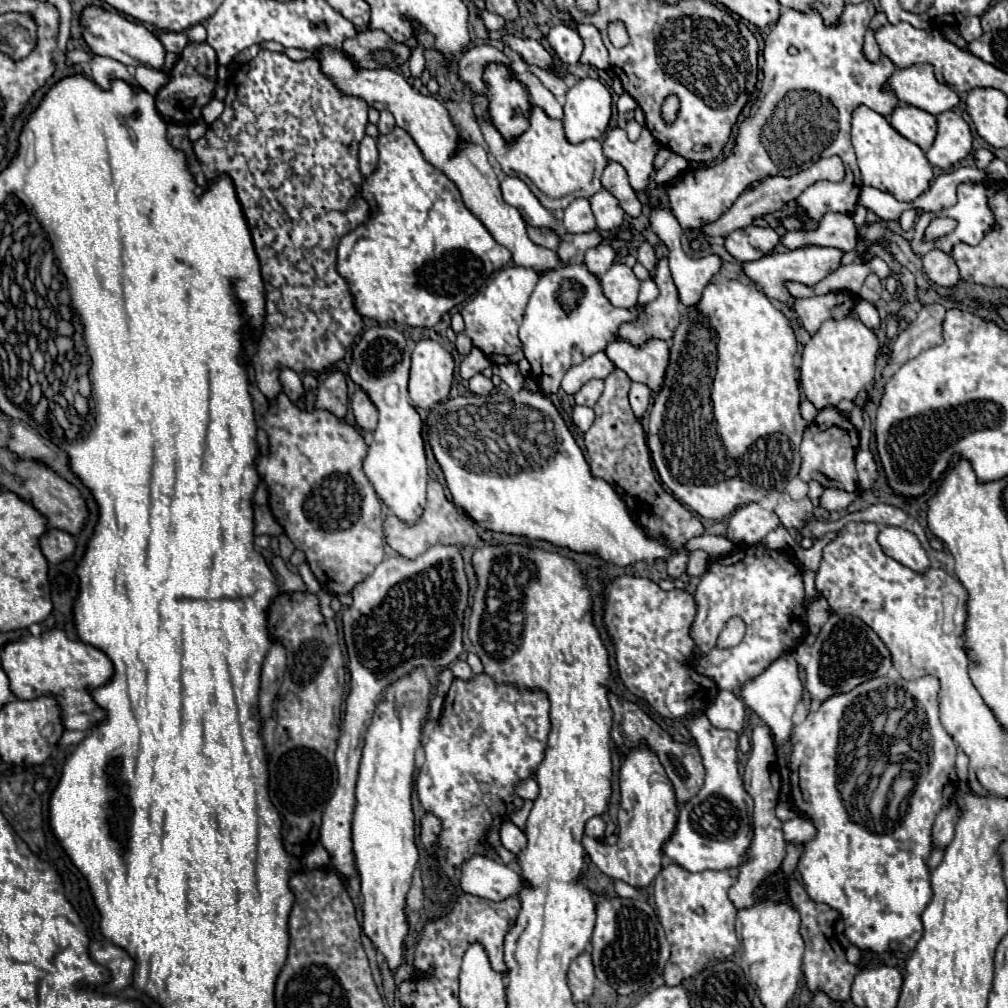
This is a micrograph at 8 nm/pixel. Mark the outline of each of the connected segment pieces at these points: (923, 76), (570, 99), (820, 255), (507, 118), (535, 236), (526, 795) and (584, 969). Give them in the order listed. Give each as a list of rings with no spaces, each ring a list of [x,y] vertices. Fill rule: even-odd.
[[[912,65],[896,69],[884,83],[884,91],[892,91],[900,101],[938,115],[958,105],[958,95],[934,79],[930,65]]]
[[[580,79],[566,93],[564,135],[570,143],[604,135],[612,113],[610,91],[598,79]]]
[[[804,247],[804,249],[794,249],[794,251],[778,251],[774,255],[766,255],[758,261],[752,263],[744,263],[742,265],[742,273],[756,285],[760,287],[760,291],[774,301],[786,303],[788,307],[794,307],[796,297],[792,297],[786,289],[786,281],[796,281],[796,283],[804,283],[808,287],[814,287],[818,281],[822,281],[828,273],[836,271],[840,267],[840,257],[842,251],[834,249],[834,247]]]
[[[490,65],[484,73],[488,85],[486,97],[490,99],[490,119],[498,121],[498,129],[514,139],[528,129],[528,93],[526,87],[516,81],[502,65]]]
[[[528,227],[528,237],[548,249],[556,249],[560,245],[560,235],[554,229],[538,229],[538,227]]]
[[[530,777],[530,779],[526,779],[526,781],[522,781],[522,783],[518,783],[516,785],[516,793],[522,797],[522,799],[536,799],[536,795],[538,795],[538,783],[536,783],[536,779],[534,777]]]
[[[584,953],[580,957],[576,957],[568,969],[568,987],[572,991],[572,999],[574,1003],[586,1001],[592,991],[594,991],[594,969],[592,969],[592,957],[590,953]]]

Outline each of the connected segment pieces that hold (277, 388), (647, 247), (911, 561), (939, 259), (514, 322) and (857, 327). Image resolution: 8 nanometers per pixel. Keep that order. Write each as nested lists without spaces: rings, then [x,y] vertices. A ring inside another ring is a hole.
[[[260,49],[254,59],[250,59],[248,63],[242,63],[232,75],[234,77],[228,79],[228,95],[224,99],[224,111],[208,127],[204,137],[200,137],[194,143],[194,153],[196,153],[198,161],[202,163],[202,169],[204,169],[204,175],[206,175],[208,181],[216,179],[222,173],[232,177],[234,187],[236,187],[236,195],[238,195],[240,205],[242,205],[242,211],[244,211],[248,225],[252,229],[250,233],[252,233],[252,241],[256,243],[256,255],[258,255],[260,265],[262,265],[262,279],[264,279],[264,287],[266,287],[266,317],[264,317],[266,323],[264,323],[264,329],[262,329],[262,337],[254,345],[254,353],[252,353],[252,339],[250,337],[246,337],[244,349],[246,349],[246,357],[248,357],[248,361],[254,369],[254,379],[256,379],[258,389],[266,395],[266,399],[276,399],[276,395],[282,391],[282,385],[280,385],[280,379],[278,379],[282,369],[288,367],[288,369],[296,371],[298,375],[304,375],[304,373],[312,373],[312,371],[318,373],[318,371],[338,363],[340,359],[344,359],[348,347],[354,343],[356,335],[360,335],[362,327],[364,327],[364,321],[362,321],[360,313],[356,311],[350,287],[348,287],[346,279],[342,275],[338,275],[338,271],[336,271],[336,247],[338,247],[342,235],[348,233],[348,229],[358,227],[360,223],[364,223],[364,219],[368,219],[368,211],[370,211],[366,199],[360,197],[360,187],[362,187],[364,177],[358,169],[358,145],[360,145],[360,139],[366,135],[368,105],[358,97],[342,95],[334,87],[334,83],[328,77],[324,77],[316,59],[292,61],[292,59],[288,59],[286,53]]]
[[[645,241],[639,246],[636,252],[636,257],[637,261],[644,265],[648,271],[654,271],[657,258],[654,248],[648,242]]]
[[[886,527],[880,531],[878,541],[880,541],[886,555],[890,555],[898,563],[902,563],[918,573],[926,573],[932,567],[930,557],[926,555],[918,537],[906,529]]]
[[[932,249],[924,255],[924,271],[930,281],[934,281],[942,287],[952,287],[960,281],[954,259],[940,249]]]
[[[504,267],[498,273],[494,273],[494,277],[486,283],[482,291],[476,293],[472,301],[468,301],[462,307],[460,313],[466,323],[464,333],[468,335],[472,345],[478,347],[494,365],[518,363],[520,359],[524,359],[522,343],[518,339],[518,327],[522,323],[526,301],[534,291],[538,279],[538,273],[534,273],[532,269]]]
[[[856,311],[844,319],[828,319],[802,351],[800,383],[806,397],[816,409],[836,407],[842,399],[854,399],[874,379],[876,359],[880,353],[878,335],[860,323]]]

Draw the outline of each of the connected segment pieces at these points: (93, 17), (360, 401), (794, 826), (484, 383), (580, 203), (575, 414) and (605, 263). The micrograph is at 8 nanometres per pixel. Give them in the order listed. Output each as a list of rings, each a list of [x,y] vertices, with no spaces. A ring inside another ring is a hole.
[[[94,5],[84,9],[82,25],[86,27],[84,41],[96,55],[104,55],[104,57],[116,59],[116,61],[120,61],[124,65],[132,65],[132,67],[144,65],[150,69],[162,69],[166,49],[164,49],[162,41],[146,25],[128,21],[126,17],[122,17],[118,13],[110,13],[110,11],[104,11]]]
[[[362,389],[354,391],[354,395],[352,395],[352,411],[354,411],[356,423],[358,423],[360,429],[364,429],[364,431],[374,431],[376,429],[378,411],[376,411],[376,405],[366,395],[366,391],[362,391]]]
[[[794,817],[790,821],[784,823],[784,839],[792,841],[792,843],[806,843],[812,841],[816,837],[816,827],[810,827],[808,819],[802,817]]]
[[[480,373],[480,375],[474,375],[474,377],[468,381],[468,387],[470,387],[470,391],[476,393],[476,395],[490,395],[490,391],[494,389],[492,381],[490,381],[488,377],[484,377],[482,373]]]
[[[574,199],[566,209],[564,209],[564,229],[568,233],[588,233],[596,229],[596,221],[590,209],[588,199]]]
[[[574,405],[574,409],[572,409],[572,421],[574,421],[574,425],[580,431],[588,431],[590,425],[592,425],[592,421],[594,421],[594,411],[590,407]]]
[[[602,243],[602,245],[586,251],[586,255],[584,255],[584,265],[586,265],[586,269],[588,269],[592,275],[600,277],[600,275],[604,275],[604,271],[608,271],[608,267],[614,263],[614,257],[616,257],[614,249],[612,249],[608,243]]]

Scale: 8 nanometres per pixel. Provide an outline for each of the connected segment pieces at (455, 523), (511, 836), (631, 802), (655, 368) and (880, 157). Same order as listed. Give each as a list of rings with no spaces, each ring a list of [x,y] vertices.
[[[430,481],[428,505],[424,509],[422,519],[416,525],[406,527],[400,519],[396,519],[394,515],[388,515],[386,523],[384,523],[384,535],[386,535],[388,545],[394,551],[398,551],[400,555],[404,555],[408,559],[414,559],[432,545],[458,545],[462,549],[464,547],[474,547],[476,541],[478,541],[478,535],[476,535],[476,529],[474,529],[474,525],[470,521],[472,521],[470,517],[466,517],[460,509],[456,509],[456,505],[452,501],[446,499],[442,485],[438,481]]]
[[[504,823],[502,825],[500,839],[502,839],[504,847],[512,853],[520,853],[526,847],[526,835],[514,823]]]
[[[648,745],[634,747],[626,753],[620,767],[620,791],[622,801],[618,809],[618,841],[612,847],[600,847],[592,837],[582,837],[582,847],[590,853],[596,863],[612,879],[620,879],[636,889],[650,885],[650,881],[662,869],[662,843],[674,833],[676,827],[676,797],[670,779],[666,777],[656,753]]]
[[[614,335],[606,347],[606,355],[616,367],[626,371],[632,381],[646,383],[654,393],[662,387],[670,357],[666,341],[648,339],[644,345],[638,347]]]
[[[856,107],[852,113],[852,147],[856,151],[860,179],[864,185],[888,191],[894,199],[900,201],[914,201],[930,187],[934,171],[924,151],[916,143],[902,137],[886,121],[886,117],[868,107]]]

